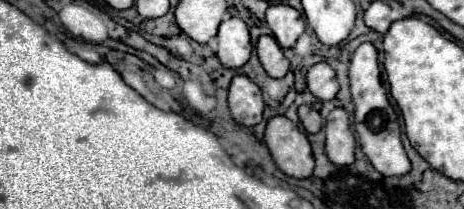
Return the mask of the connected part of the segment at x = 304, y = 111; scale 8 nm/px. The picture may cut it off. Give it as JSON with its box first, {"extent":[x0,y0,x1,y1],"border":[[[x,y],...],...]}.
{"extent":[299,105,323,133],"border":[[[309,105],[299,107],[299,117],[301,117],[301,123],[303,123],[307,133],[317,133],[321,129],[321,125],[323,125],[323,119],[321,119],[319,111],[315,111]]]}

